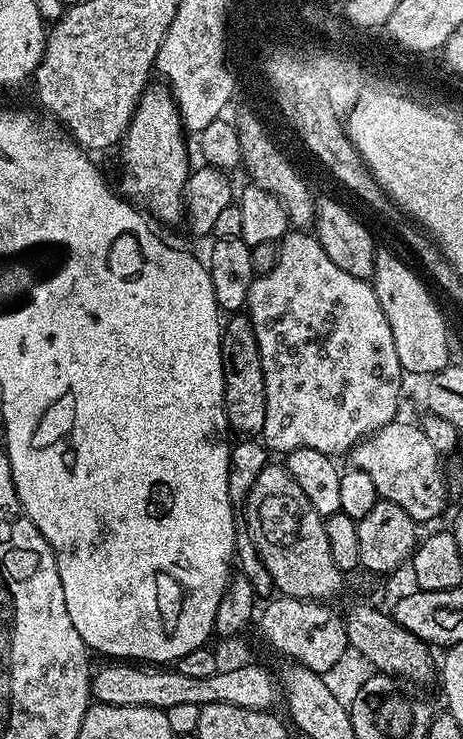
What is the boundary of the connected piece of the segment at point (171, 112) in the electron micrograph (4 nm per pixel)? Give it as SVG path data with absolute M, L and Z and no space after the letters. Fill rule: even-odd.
M163 83L155 84L145 88L141 94L119 145L118 153L124 163L119 191L153 221L172 224L181 219L184 211L184 183L190 175L188 148L184 145L186 129L172 93ZM159 184L165 184L165 188L156 188Z

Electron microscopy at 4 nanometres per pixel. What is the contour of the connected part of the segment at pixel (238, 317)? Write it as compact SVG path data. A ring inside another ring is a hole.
M236 314L229 320L232 321L223 325L220 334L228 427L237 437L256 438L263 433L266 422L266 382L262 378L262 358L258 354L256 334L247 315Z

